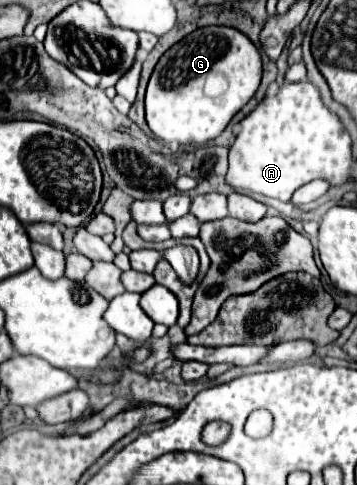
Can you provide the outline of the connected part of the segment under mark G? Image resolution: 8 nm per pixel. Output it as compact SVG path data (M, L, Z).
M223 25L195 29L159 59L145 95L147 125L165 143L205 145L221 135L233 115L255 95L261 75L261 53L247 35Z

